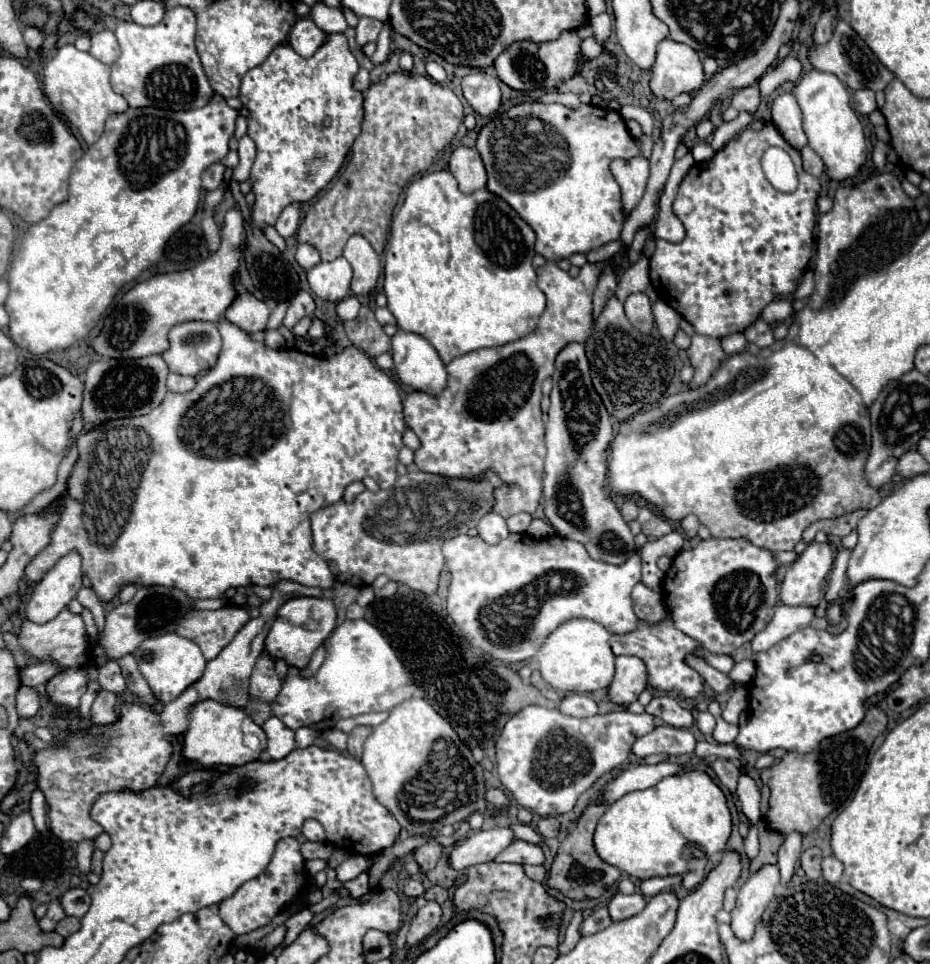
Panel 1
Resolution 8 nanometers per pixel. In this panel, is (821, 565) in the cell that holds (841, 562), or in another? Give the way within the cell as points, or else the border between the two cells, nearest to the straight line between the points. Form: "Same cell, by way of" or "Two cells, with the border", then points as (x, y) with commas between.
Two cells, with the border (824, 602), (826, 582), (828, 581), (828, 577), (831, 571), (833, 570), (833, 563), (835, 560), (836, 550)

